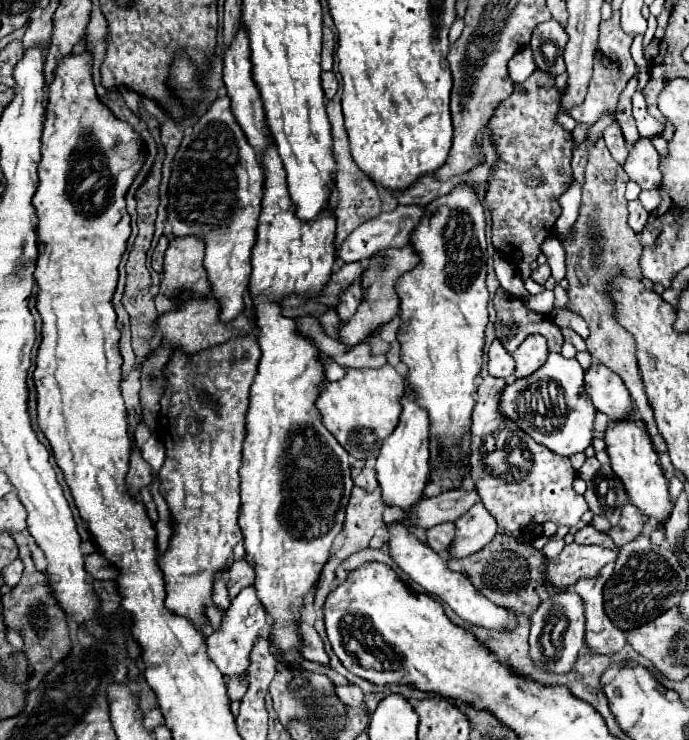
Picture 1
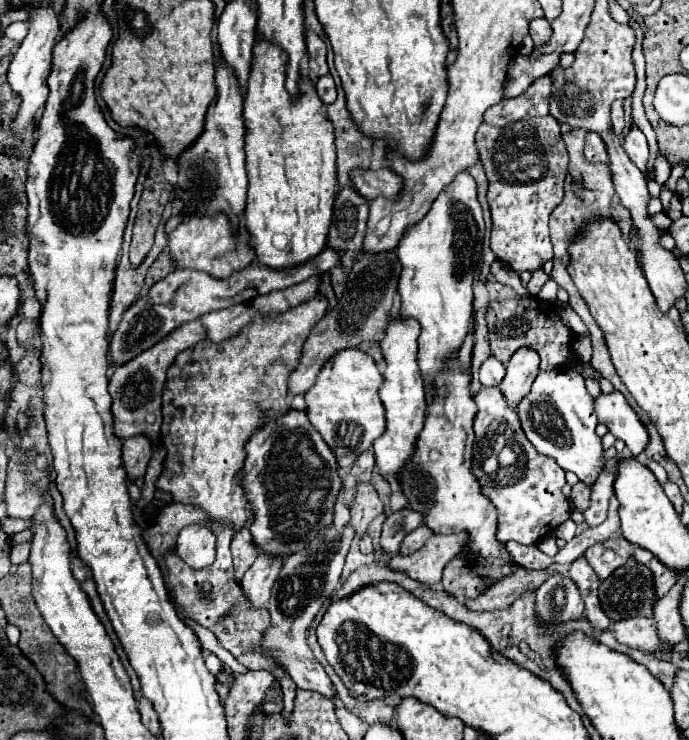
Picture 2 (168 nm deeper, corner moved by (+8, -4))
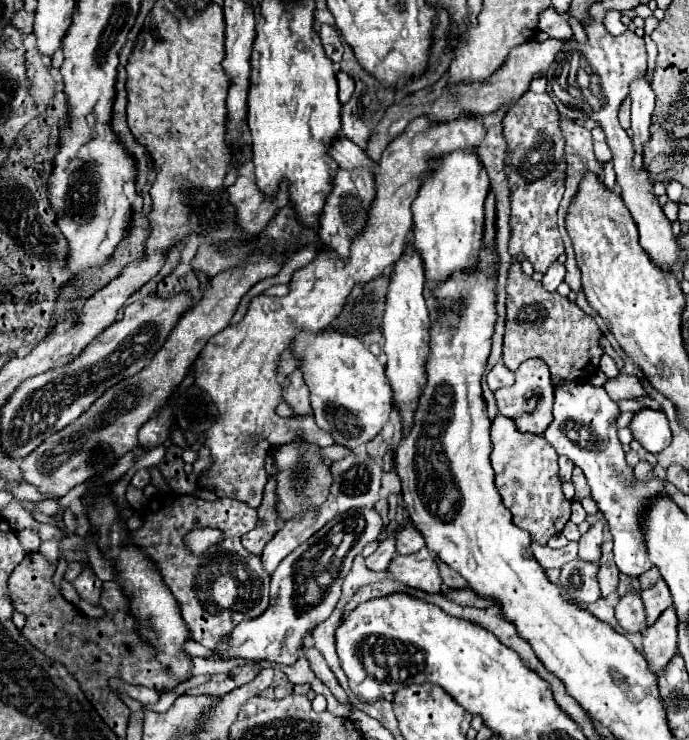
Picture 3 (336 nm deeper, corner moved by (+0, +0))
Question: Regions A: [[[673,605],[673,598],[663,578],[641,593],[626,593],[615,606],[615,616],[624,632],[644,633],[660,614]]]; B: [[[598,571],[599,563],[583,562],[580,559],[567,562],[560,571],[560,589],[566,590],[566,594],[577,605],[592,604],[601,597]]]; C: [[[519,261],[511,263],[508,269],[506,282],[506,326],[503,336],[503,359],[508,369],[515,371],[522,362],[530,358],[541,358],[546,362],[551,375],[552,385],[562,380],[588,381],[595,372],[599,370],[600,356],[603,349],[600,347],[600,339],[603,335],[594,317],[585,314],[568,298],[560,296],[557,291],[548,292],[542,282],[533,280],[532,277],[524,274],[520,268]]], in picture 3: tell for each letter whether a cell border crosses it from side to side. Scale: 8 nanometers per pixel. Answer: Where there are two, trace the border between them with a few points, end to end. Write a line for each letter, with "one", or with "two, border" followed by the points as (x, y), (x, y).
A: two, border (640, 593), (639, 596), (645, 609), (648, 625)
B: one
C: one

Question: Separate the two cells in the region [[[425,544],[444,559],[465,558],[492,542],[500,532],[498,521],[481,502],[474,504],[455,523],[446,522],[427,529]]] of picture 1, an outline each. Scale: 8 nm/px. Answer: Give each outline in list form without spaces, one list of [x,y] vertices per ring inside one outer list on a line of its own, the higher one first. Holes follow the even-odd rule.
[[[482,501],[460,516],[455,525],[456,536],[448,550],[449,557],[455,558],[465,558],[482,550],[500,532],[498,521]]]
[[[453,522],[437,524],[433,528],[427,529],[427,539],[425,544],[430,546],[431,550],[435,550],[444,559],[449,557],[448,550],[452,546],[456,536],[456,525]]]

